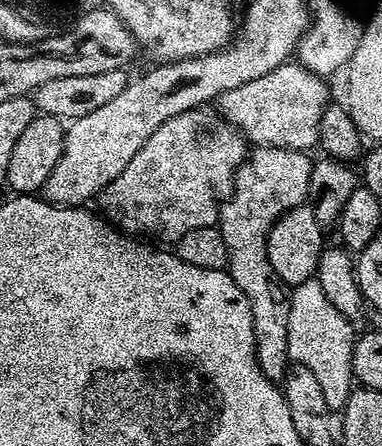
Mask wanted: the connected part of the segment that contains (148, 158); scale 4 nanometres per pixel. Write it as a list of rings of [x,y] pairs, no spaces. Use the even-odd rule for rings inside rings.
[[[205,110],[184,111],[159,125],[127,169],[96,196],[100,214],[116,230],[173,245],[183,233],[218,222],[219,200],[232,188],[233,176],[247,158],[247,140],[214,110]]]

